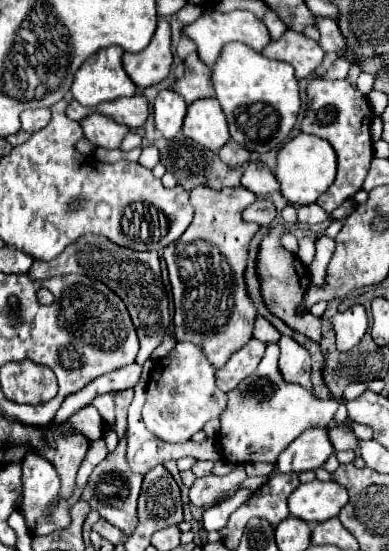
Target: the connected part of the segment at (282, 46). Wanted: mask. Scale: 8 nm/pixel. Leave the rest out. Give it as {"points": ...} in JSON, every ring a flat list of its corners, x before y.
{"points":[[289,29,283,33,281,39,271,41,263,49,263,55,293,65,297,79,309,79,323,61,325,51,319,47,317,41]]}

